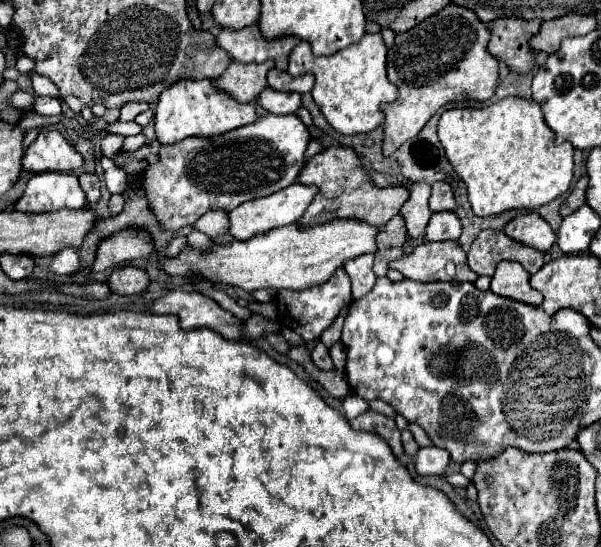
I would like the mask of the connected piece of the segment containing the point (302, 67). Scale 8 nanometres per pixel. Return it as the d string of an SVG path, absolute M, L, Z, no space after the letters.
M365 33L361 41L329 57L315 57L311 53L311 45L301 41L289 57L289 73L295 77L311 73L315 77L311 97L321 109L327 123L337 133L359 135L359 133L369 133L377 125L381 125L385 115L379 109L379 105L391 103L397 97L397 89L387 79L385 59L387 59L387 47L379 33Z

